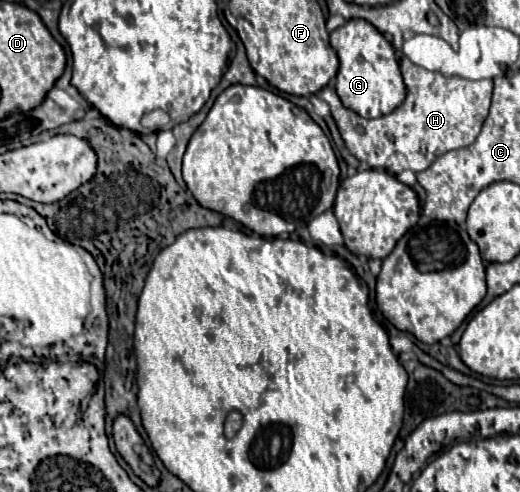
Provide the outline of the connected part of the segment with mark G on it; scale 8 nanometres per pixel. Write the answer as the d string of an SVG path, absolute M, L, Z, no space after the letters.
M350 19L330 33L330 45L338 53L340 69L336 77L336 91L344 107L360 117L382 117L394 111L406 97L406 87L400 75L400 65L394 47L384 35L364 19Z

